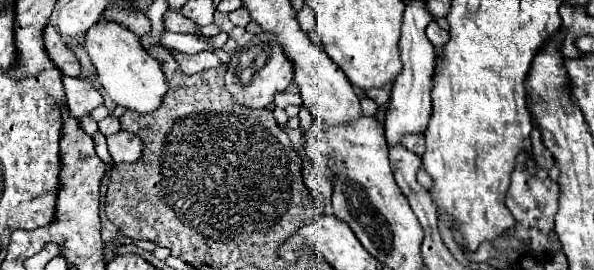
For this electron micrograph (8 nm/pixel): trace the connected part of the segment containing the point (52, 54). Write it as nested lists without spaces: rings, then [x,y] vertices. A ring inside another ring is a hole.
[[[52,25],[44,27],[44,47],[52,63],[60,69],[60,73],[70,75],[70,77],[76,77],[80,73],[80,63],[76,61],[72,51],[68,51],[66,43],[60,39],[60,35],[56,33]]]

